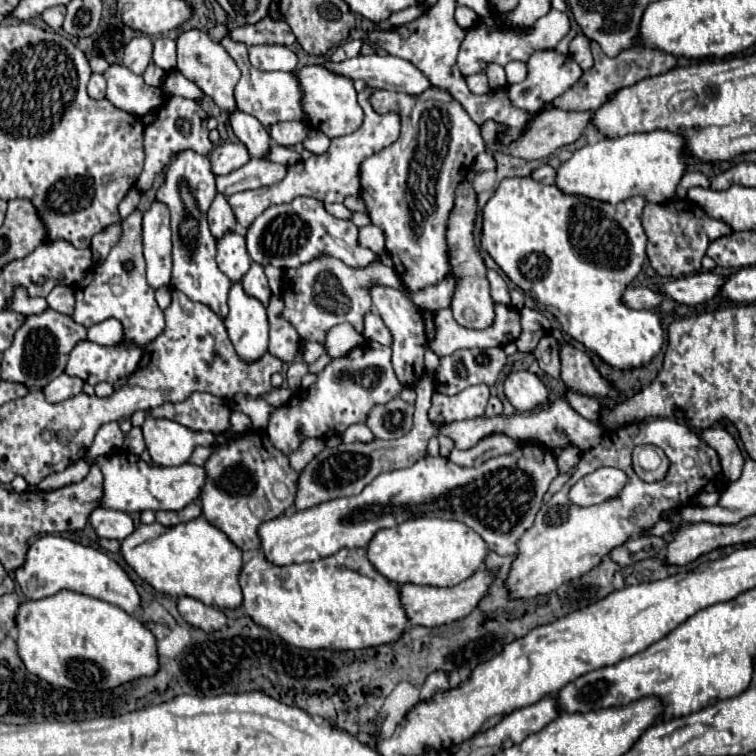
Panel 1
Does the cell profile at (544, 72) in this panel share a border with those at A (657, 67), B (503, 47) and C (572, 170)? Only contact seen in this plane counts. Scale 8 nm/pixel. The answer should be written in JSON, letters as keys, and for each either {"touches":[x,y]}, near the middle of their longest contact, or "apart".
{"A":{"touches":[565,90]},"B":{"touches":[539,50]},"C":"apart"}

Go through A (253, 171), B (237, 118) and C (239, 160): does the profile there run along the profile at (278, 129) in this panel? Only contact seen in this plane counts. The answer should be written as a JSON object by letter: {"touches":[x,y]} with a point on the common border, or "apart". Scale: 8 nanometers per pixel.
{"A":"apart","B":{"touches":[270,135]},"C":"apart"}

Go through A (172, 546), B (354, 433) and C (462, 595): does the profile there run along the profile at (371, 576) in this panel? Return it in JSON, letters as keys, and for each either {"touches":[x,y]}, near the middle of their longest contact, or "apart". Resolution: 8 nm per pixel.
{"A":{"touches":[240,585]},"B":"apart","C":{"touches":[401,604]}}

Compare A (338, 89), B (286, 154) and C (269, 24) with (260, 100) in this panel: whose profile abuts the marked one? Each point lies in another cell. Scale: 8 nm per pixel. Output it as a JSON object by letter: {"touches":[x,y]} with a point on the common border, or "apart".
{"A":{"touches":[300,97]},"B":"apart","C":{"touches":[238,41]}}

